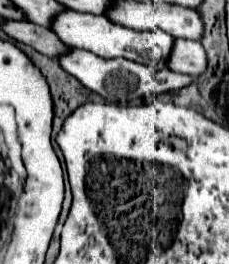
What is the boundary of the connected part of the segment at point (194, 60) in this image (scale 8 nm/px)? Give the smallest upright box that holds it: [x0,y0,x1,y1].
[167,39,207,77]

